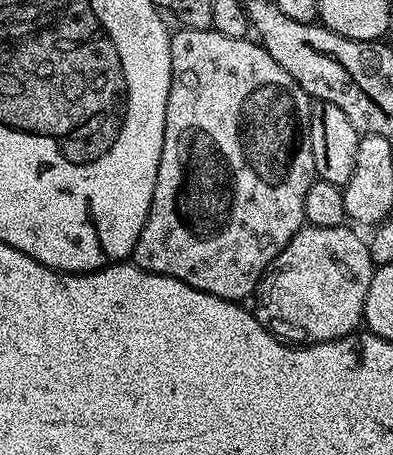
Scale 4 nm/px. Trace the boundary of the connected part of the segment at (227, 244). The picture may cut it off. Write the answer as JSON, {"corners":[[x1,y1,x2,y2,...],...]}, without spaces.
{"corners":[[181,27,169,42,173,70,163,151,149,214,131,261,149,273,174,277,193,289,239,302,256,290,283,247,306,224,303,199,317,177,309,134,311,98,256,40,231,39,214,28]]}

